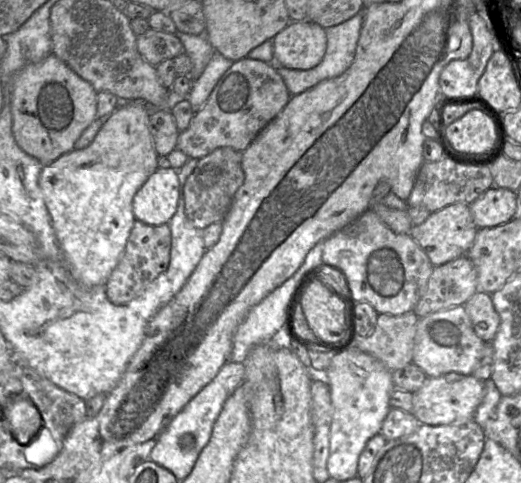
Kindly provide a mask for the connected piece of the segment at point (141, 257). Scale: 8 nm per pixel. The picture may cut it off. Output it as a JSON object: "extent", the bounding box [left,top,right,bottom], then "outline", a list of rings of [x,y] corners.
{"extent":[106,219,171,305],"outline":[[[136,219],[124,252],[106,283],[108,299],[113,304],[124,305],[137,298],[160,274],[167,270],[171,247],[171,229],[168,224],[150,225]]]}

